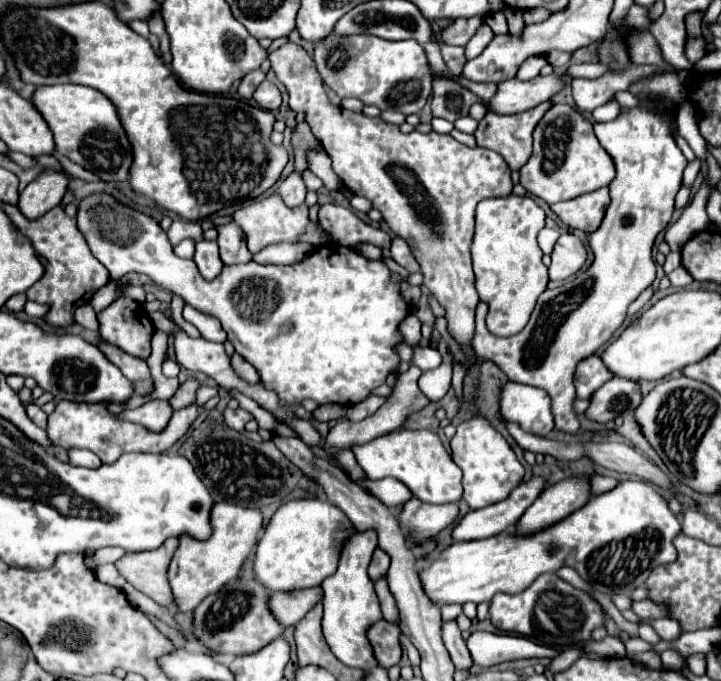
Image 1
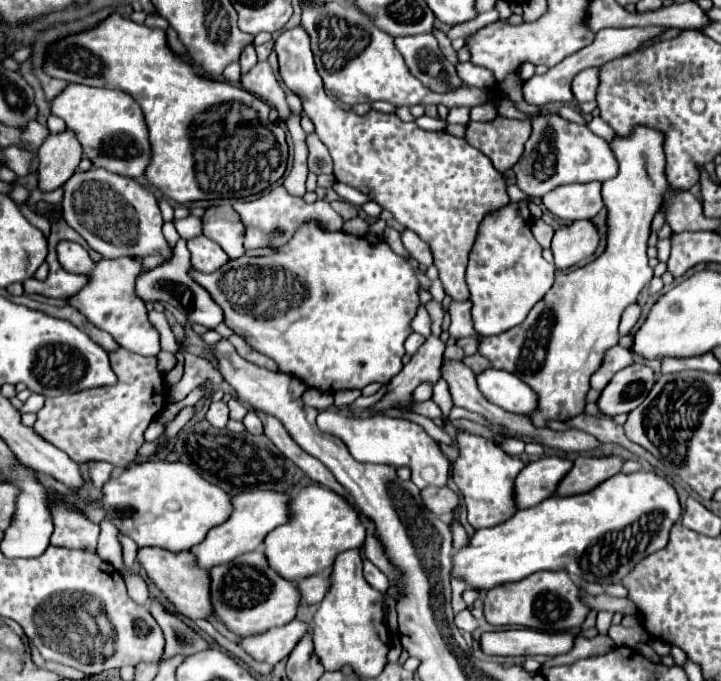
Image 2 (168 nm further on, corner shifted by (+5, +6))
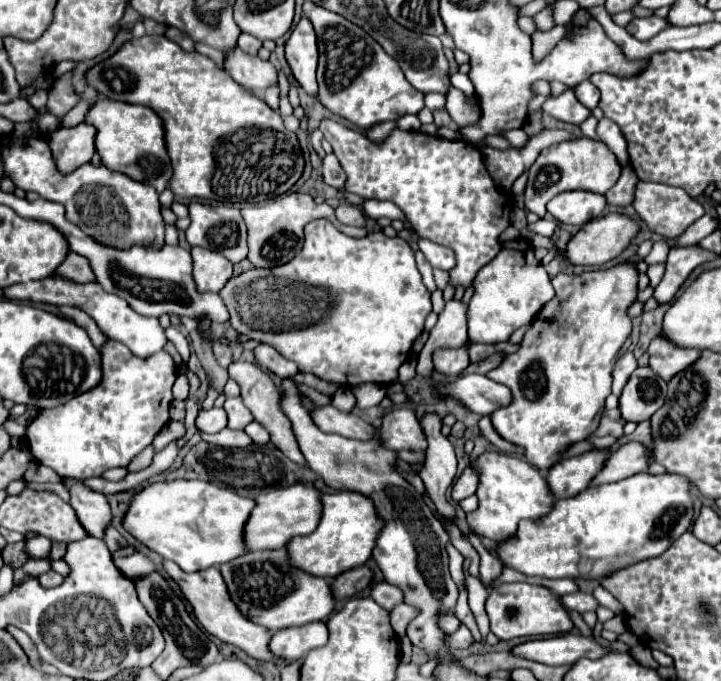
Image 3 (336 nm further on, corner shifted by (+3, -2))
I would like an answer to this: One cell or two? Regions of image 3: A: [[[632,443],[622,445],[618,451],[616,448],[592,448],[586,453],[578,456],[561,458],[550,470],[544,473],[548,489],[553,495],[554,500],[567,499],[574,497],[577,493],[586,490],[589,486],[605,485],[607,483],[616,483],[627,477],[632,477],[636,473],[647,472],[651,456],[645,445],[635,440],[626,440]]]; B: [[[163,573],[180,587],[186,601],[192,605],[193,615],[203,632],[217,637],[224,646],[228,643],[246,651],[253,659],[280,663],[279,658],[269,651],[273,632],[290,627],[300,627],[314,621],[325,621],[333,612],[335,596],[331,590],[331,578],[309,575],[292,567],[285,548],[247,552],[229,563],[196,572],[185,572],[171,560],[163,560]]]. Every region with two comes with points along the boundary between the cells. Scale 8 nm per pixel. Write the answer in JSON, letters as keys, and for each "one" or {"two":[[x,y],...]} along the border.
{"A":{"two":[[609,451],[598,472],[591,479],[590,485]]},"B":{"two":[[218,567],[227,593],[235,606],[255,624],[264,626],[272,632]]}}

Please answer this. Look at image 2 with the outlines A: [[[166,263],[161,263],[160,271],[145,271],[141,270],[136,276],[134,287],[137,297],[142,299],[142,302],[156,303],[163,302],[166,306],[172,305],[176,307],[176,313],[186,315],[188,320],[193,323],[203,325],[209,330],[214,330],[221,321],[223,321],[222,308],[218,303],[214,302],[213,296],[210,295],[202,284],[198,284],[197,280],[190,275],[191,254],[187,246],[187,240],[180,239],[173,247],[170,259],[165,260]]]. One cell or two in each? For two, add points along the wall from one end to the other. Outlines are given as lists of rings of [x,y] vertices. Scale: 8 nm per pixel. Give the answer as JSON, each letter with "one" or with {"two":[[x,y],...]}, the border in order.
{"A":"one"}

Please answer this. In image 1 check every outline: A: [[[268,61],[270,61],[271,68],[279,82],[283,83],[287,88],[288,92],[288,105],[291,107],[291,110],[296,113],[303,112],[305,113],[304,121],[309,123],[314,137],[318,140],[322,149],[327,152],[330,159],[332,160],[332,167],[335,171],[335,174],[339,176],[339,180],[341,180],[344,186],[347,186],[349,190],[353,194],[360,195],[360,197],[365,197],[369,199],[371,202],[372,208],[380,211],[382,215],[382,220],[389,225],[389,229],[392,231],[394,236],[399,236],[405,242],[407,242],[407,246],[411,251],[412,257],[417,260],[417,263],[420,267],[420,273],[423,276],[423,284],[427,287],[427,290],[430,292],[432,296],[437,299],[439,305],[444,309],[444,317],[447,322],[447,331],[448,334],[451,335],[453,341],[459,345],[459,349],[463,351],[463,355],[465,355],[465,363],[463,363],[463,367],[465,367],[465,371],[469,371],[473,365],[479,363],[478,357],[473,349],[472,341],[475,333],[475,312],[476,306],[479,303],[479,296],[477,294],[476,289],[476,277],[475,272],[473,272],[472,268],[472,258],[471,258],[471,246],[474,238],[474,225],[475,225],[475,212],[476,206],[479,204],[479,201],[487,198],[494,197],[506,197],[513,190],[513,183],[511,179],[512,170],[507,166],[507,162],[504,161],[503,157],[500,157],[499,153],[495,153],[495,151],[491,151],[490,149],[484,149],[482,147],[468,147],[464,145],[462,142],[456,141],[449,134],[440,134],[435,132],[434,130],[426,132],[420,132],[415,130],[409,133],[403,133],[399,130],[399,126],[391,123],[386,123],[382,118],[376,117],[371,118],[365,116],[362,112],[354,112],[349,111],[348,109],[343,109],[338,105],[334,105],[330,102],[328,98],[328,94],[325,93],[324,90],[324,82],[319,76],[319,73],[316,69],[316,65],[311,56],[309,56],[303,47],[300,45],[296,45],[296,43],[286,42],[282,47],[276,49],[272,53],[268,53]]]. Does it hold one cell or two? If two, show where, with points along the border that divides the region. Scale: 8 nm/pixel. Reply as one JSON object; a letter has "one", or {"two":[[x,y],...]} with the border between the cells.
{"A":"one"}

